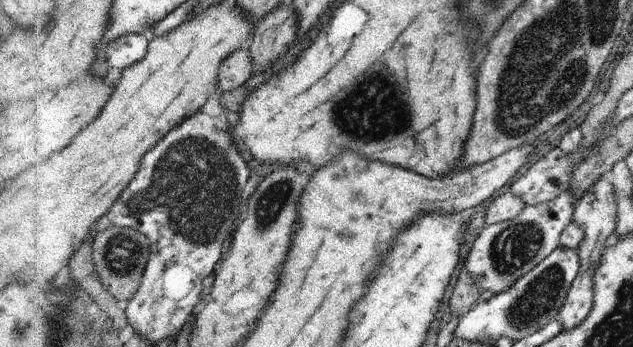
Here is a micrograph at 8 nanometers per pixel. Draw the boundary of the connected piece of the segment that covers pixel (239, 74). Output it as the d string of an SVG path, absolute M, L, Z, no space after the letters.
M254 46L243 47L236 54L233 54L221 68L220 92L232 91L242 87L250 77L254 75L254 61L252 61L252 48Z

